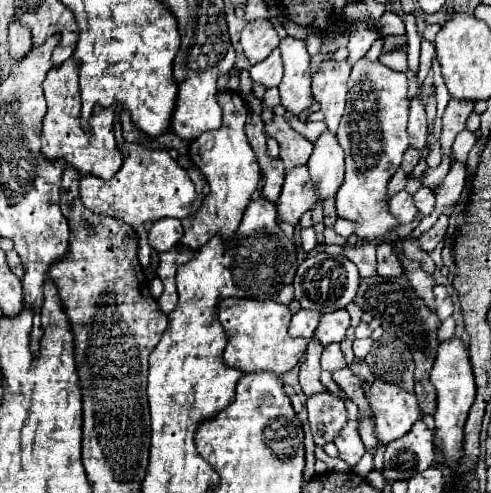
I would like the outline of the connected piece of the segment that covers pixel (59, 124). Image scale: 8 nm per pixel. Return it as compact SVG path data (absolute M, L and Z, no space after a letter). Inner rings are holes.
M75 56L67 58L67 62L53 66L43 82L45 100L47 100L47 116L43 118L43 132L41 132L41 152L49 160L63 158L69 166L79 170L83 176L93 174L103 180L109 180L115 176L115 172L121 168L123 154L121 148L115 142L113 134L113 108L101 108L97 106L91 116L91 130L81 128L81 98L79 98L79 78L77 78L79 62L75 62Z

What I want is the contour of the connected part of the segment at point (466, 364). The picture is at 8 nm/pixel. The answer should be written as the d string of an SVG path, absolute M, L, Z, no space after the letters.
M451 338L441 342L437 350L437 358L431 370L431 384L437 388L437 412L435 412L435 438L433 444L439 446L441 454L445 456L445 466L453 468L455 462L463 456L463 426L469 414L469 408L475 400L475 378L467 354L467 344L461 338Z

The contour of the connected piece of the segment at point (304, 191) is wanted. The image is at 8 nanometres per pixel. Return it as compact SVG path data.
M297 166L297 170L291 170L285 174L285 184L277 202L279 216L285 222L295 226L299 218L307 210L311 210L317 202L319 202L319 196L311 182L307 166Z

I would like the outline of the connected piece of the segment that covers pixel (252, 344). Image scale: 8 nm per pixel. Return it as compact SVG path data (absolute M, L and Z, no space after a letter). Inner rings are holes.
M225 298L219 304L219 322L225 328L229 342L223 354L225 364L239 368L241 372L273 372L277 376L293 370L307 350L305 338L291 338L287 332L291 310L275 300L243 300Z

